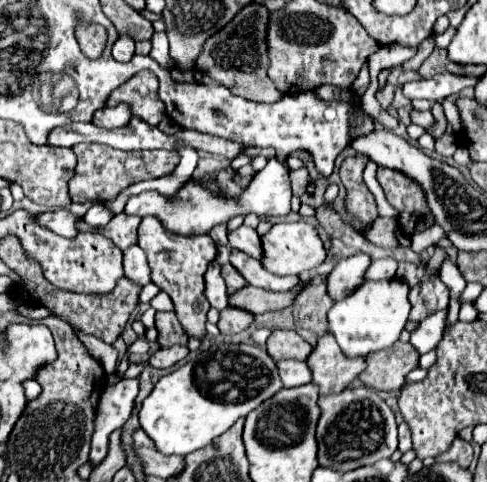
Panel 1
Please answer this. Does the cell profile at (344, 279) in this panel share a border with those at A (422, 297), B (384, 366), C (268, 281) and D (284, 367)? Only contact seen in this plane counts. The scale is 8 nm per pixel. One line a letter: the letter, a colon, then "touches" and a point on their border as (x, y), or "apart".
A: apart
B: apart
C: apart
D: apart

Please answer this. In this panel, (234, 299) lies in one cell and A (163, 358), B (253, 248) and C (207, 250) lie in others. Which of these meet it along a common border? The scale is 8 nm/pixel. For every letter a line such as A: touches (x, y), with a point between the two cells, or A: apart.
A: apart
B: apart
C: apart

